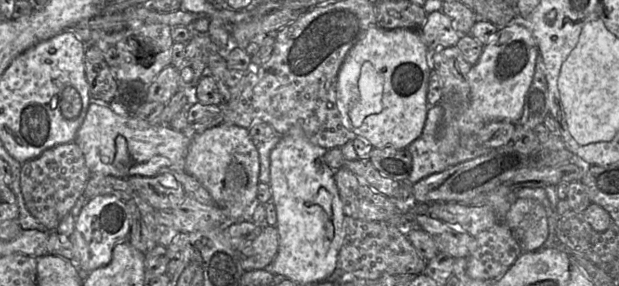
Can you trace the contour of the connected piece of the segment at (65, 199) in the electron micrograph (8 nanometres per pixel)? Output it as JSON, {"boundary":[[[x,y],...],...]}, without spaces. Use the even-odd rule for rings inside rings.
{"boundary":[[[74,141],[45,150],[21,166],[20,186],[27,209],[48,230],[56,230],[60,221],[71,213],[92,175],[81,148]]]}

